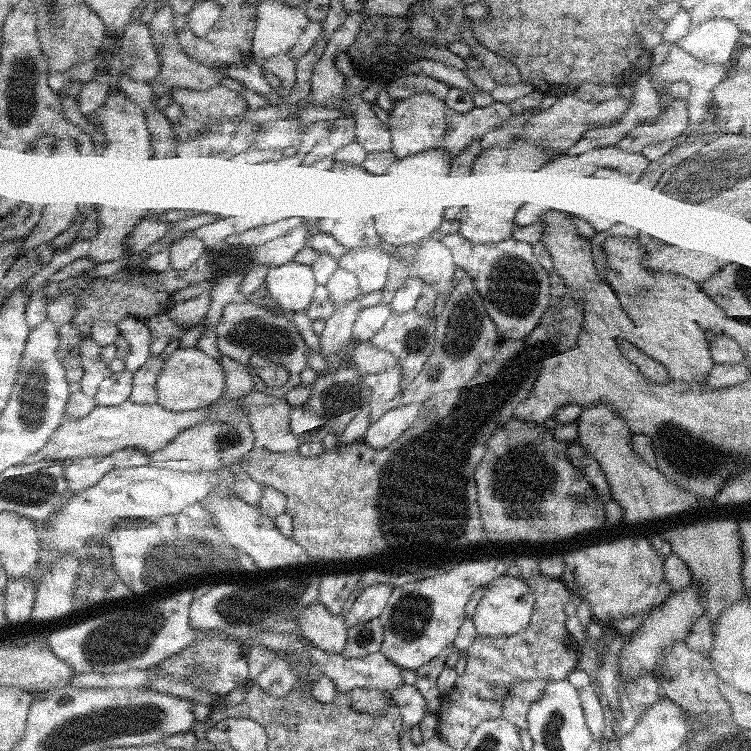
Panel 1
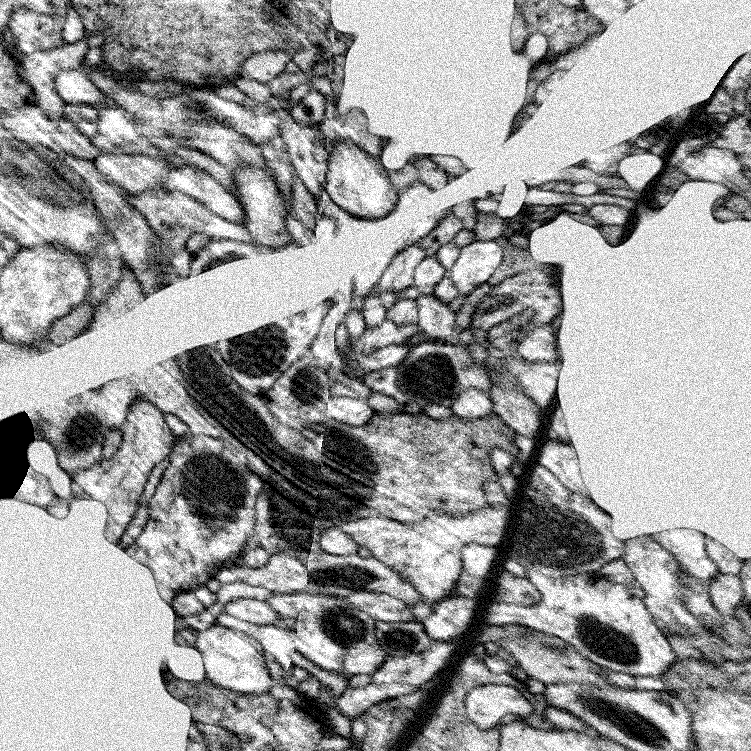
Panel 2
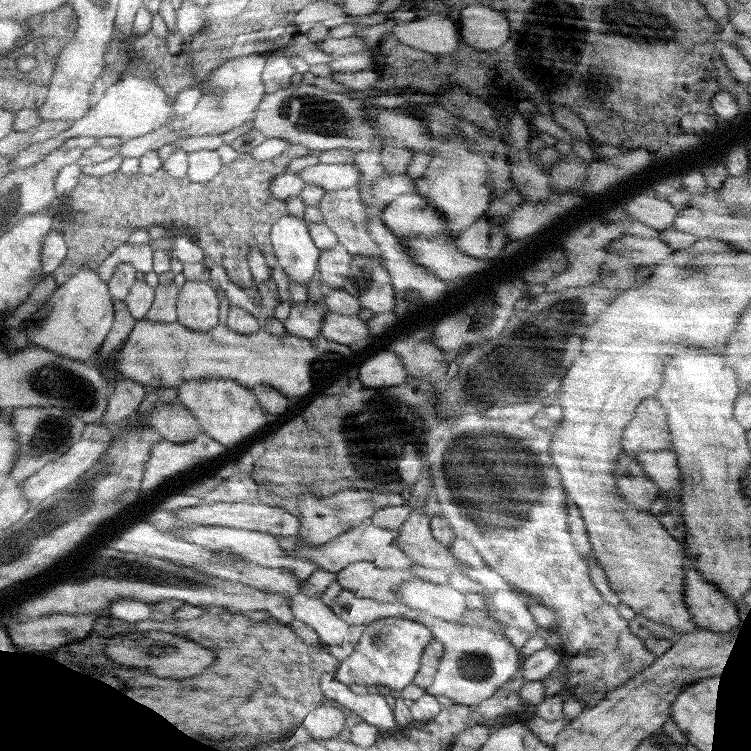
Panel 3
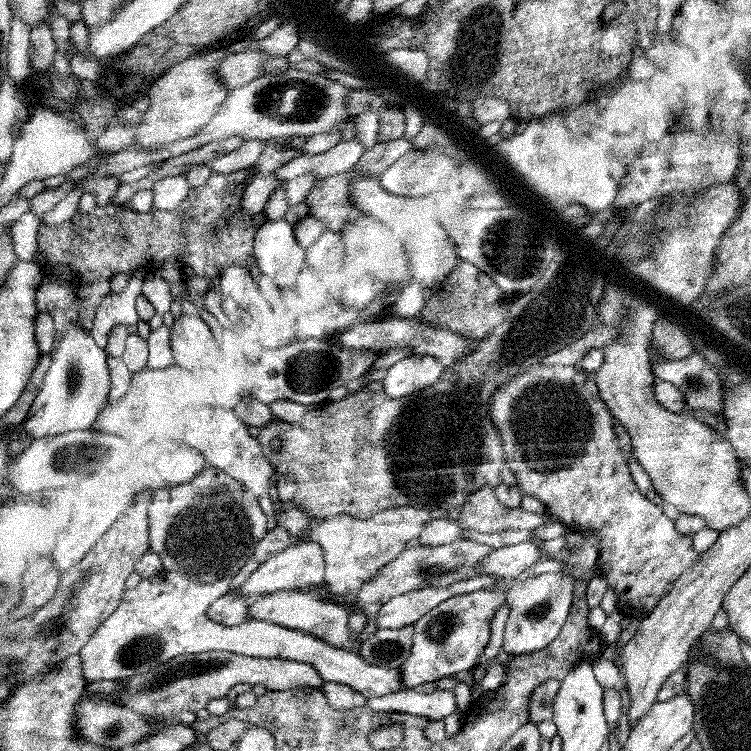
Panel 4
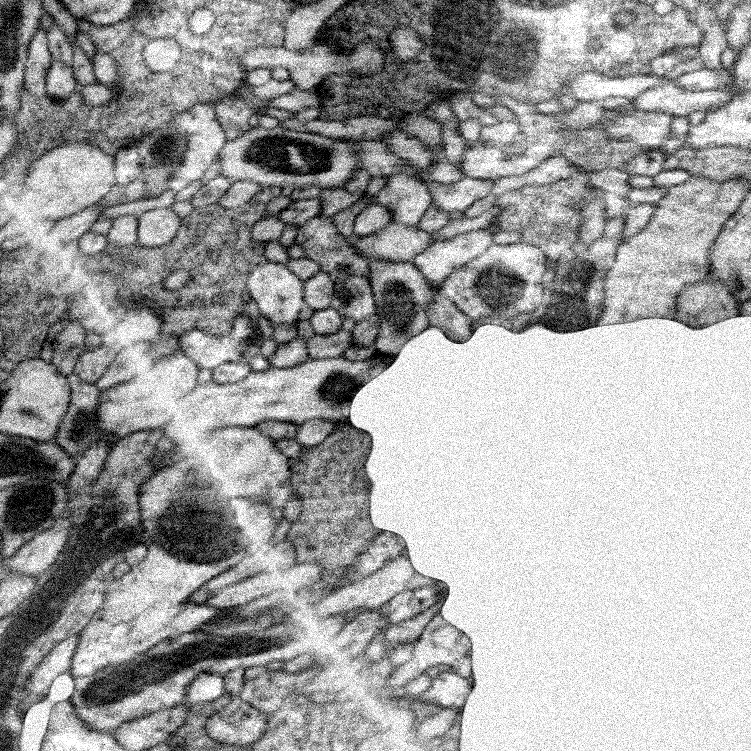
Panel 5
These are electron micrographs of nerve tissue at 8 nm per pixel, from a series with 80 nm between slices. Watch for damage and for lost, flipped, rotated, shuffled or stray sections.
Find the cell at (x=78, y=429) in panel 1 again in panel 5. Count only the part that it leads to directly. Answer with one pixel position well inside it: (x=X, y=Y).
(x=327, y=390)

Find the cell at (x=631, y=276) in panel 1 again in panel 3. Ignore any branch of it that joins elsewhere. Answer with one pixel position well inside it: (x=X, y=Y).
(x=697, y=389)

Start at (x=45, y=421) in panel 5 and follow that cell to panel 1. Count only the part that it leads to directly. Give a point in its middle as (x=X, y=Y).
(x=35, y=410)

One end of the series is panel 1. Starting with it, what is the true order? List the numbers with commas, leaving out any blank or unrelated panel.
1, 2, 4, 3, 5

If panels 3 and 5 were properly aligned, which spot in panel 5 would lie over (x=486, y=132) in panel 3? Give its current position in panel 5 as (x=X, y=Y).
(x=425, y=133)

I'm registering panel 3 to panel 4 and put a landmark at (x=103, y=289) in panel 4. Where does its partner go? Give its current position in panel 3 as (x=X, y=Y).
(x=123, y=235)

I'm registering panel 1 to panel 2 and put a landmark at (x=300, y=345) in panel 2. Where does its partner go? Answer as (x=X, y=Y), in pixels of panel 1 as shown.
(x=471, y=276)

